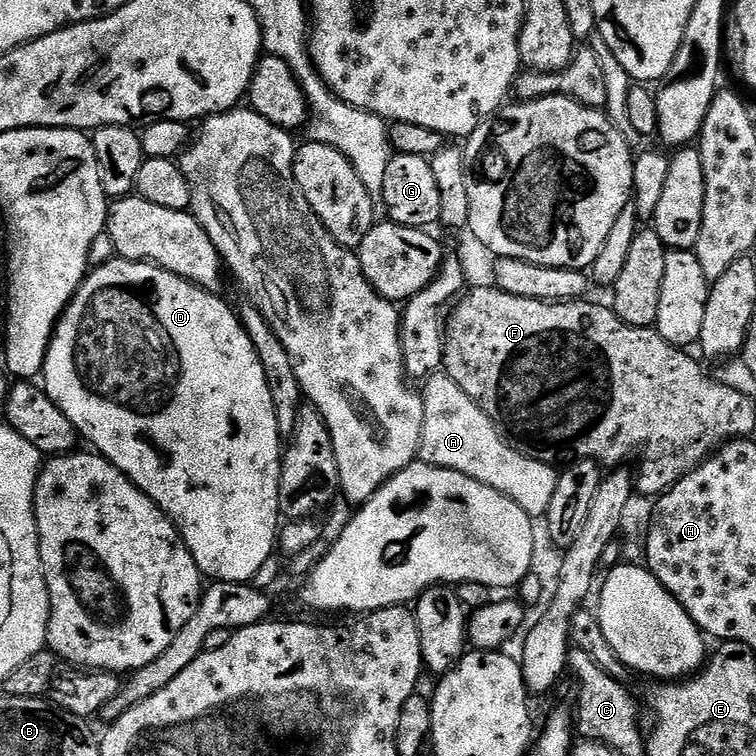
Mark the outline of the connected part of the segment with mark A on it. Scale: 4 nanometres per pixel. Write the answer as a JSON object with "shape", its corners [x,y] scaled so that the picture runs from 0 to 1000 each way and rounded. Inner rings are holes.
{"shape":[[[575,492],[560,504],[558,522],[561,562],[554,607],[560,612],[571,614],[575,619],[606,622],[606,627],[616,627],[627,632],[627,638],[638,638],[669,653],[669,659],[685,664],[685,669],[690,669],[698,683],[724,684],[728,659],[733,659],[733,643],[738,643],[738,624],[731,615],[693,603],[677,591],[655,558],[591,492]]]}

